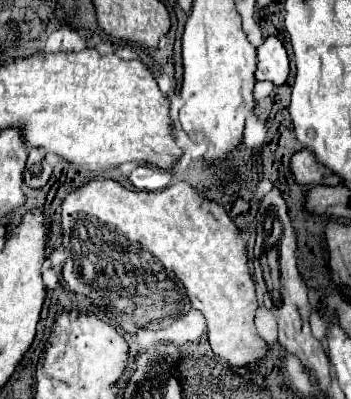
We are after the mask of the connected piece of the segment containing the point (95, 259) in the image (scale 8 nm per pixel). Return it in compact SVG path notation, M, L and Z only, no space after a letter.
M90 180L66 194L60 212L60 224L62 246L66 254L62 278L68 290L76 296L88 298L98 314L112 320L122 332L134 334L140 328L168 328L174 320L190 310L192 302L192 306L206 318L208 342L216 356L234 366L254 364L266 356L266 342L258 336L254 326L258 300L246 264L246 244L236 238L234 222L228 218L226 210L220 204L200 196L188 182L174 182L170 190L136 192L126 190L116 180Z

